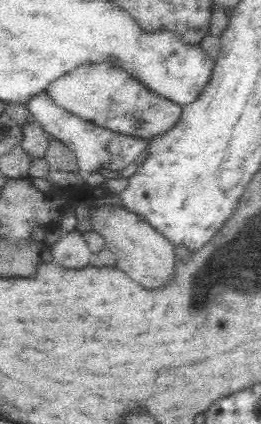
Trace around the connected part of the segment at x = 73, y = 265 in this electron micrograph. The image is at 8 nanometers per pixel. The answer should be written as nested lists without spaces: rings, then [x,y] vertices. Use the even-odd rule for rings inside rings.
[[[61,232],[52,245],[53,263],[61,268],[79,269],[90,265],[90,247],[81,232]]]

